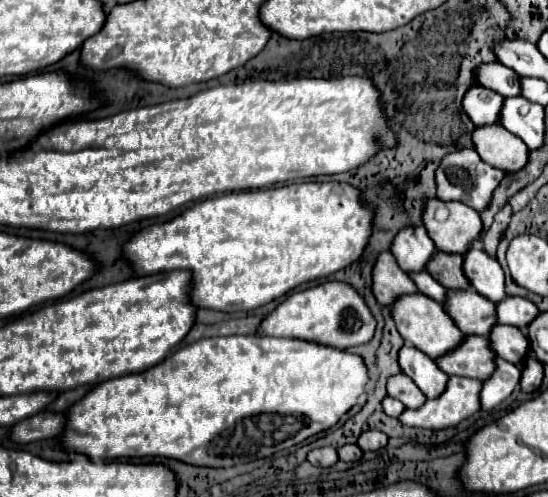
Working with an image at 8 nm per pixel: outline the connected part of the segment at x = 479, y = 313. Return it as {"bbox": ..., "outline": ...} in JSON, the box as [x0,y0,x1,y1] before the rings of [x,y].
{"bbox":[442,287,496,335],"outline":[[[472,287],[466,291],[448,291],[442,307],[464,335],[488,335],[496,325],[496,305]]]}

